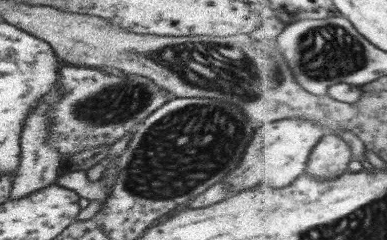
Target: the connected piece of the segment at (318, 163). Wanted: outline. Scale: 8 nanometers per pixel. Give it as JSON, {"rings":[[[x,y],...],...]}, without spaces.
{"rings":[[[328,133],[312,152],[306,173],[324,181],[337,178],[349,172],[353,160],[352,146],[340,134]]]}

